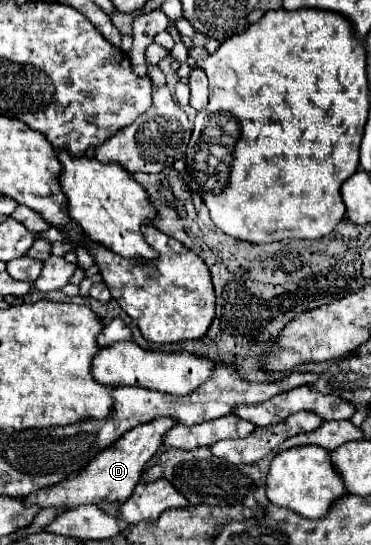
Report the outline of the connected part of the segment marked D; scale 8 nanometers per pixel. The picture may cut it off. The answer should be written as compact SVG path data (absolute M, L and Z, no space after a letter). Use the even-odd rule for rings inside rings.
M153 419L149 423L137 425L133 431L127 431L113 447L107 447L81 475L73 475L69 483L61 483L61 487L53 487L53 491L39 491L37 495L29 495L25 499L29 505L39 507L79 507L79 505L99 505L101 501L125 501L133 493L133 487L141 481L145 465L159 451L165 439L165 431L169 431L177 419Z

